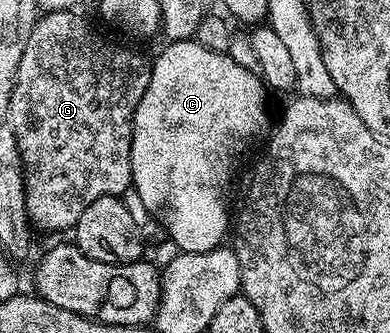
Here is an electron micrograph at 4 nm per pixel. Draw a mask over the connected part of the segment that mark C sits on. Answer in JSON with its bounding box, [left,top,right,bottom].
[130,40,272,253]

